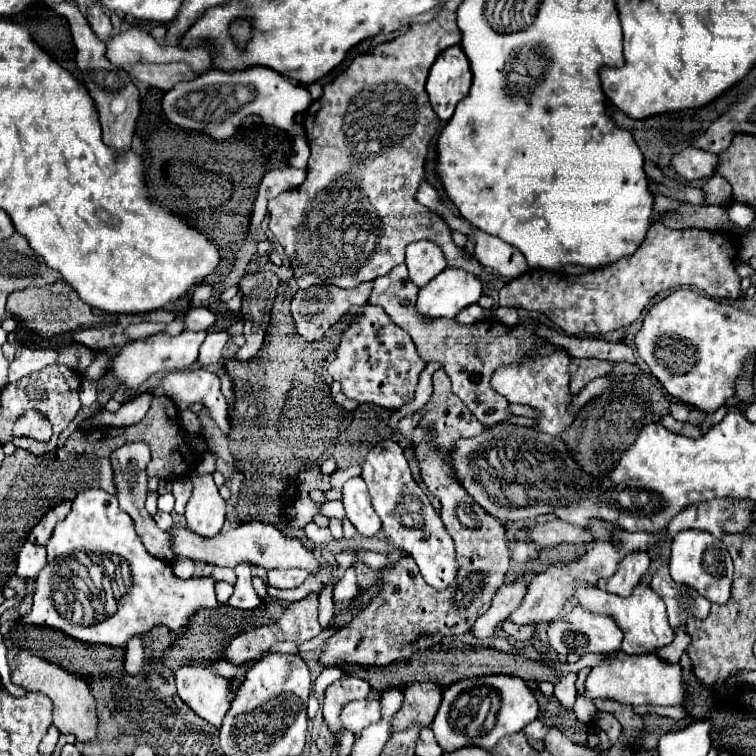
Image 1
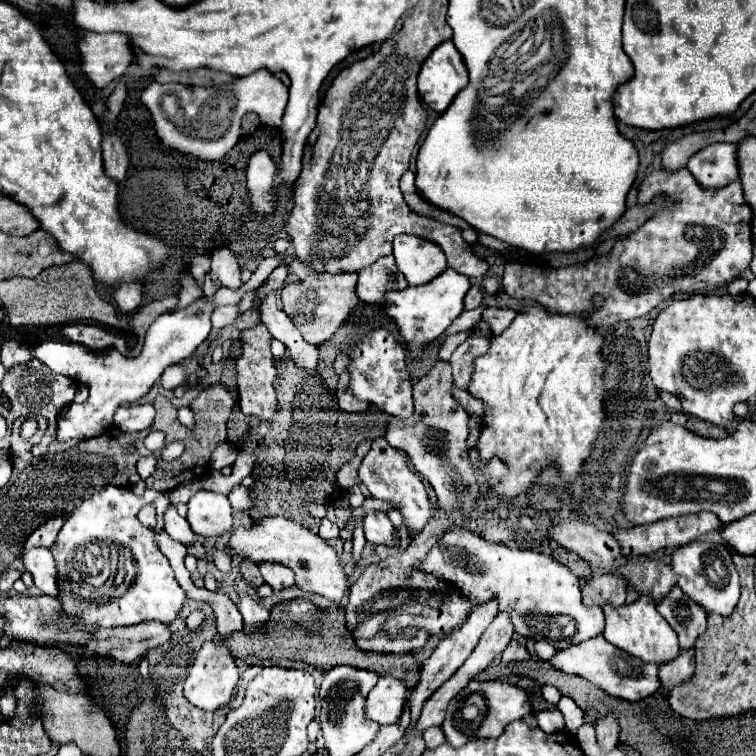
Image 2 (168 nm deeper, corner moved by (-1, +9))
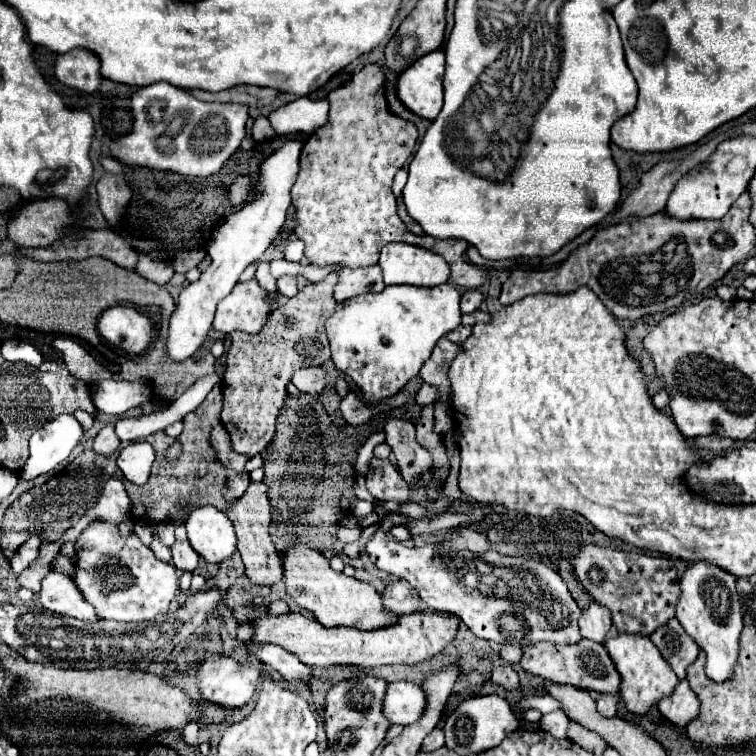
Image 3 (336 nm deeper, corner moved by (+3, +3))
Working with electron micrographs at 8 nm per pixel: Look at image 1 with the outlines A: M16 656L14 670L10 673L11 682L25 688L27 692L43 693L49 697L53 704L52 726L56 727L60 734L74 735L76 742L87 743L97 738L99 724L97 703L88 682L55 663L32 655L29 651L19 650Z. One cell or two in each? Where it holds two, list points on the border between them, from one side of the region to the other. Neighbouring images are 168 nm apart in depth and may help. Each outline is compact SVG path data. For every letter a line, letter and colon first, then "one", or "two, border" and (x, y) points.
A: one

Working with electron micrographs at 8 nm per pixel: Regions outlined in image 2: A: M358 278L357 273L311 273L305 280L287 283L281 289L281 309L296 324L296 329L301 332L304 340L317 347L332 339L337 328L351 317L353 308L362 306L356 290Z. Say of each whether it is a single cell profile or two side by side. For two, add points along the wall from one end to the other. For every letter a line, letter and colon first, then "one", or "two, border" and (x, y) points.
A: one

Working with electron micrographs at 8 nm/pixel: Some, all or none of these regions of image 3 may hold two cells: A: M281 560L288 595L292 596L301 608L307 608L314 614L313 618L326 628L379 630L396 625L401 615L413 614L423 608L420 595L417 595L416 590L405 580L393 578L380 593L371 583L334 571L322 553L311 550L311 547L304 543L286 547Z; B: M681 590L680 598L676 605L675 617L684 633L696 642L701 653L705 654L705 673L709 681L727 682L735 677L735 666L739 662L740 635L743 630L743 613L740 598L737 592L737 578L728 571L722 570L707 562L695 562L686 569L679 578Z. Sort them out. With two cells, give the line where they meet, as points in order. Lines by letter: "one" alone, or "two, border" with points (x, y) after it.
A: two, border (381, 593), (385, 606), (400, 615)
B: one

